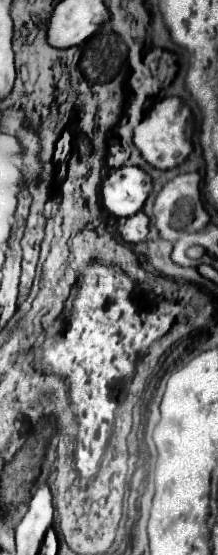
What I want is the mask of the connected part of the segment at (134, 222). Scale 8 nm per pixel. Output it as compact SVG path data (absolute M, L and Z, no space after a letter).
M137 212L119 224L119 234L125 242L141 242L147 236L147 226L149 218L145 216L145 212Z

